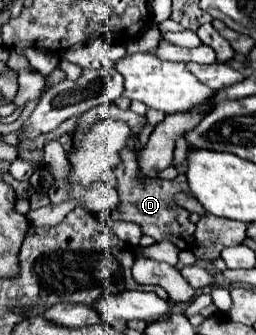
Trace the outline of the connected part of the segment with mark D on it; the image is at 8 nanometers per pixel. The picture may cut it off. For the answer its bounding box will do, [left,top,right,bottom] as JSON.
[114,165,196,249]

